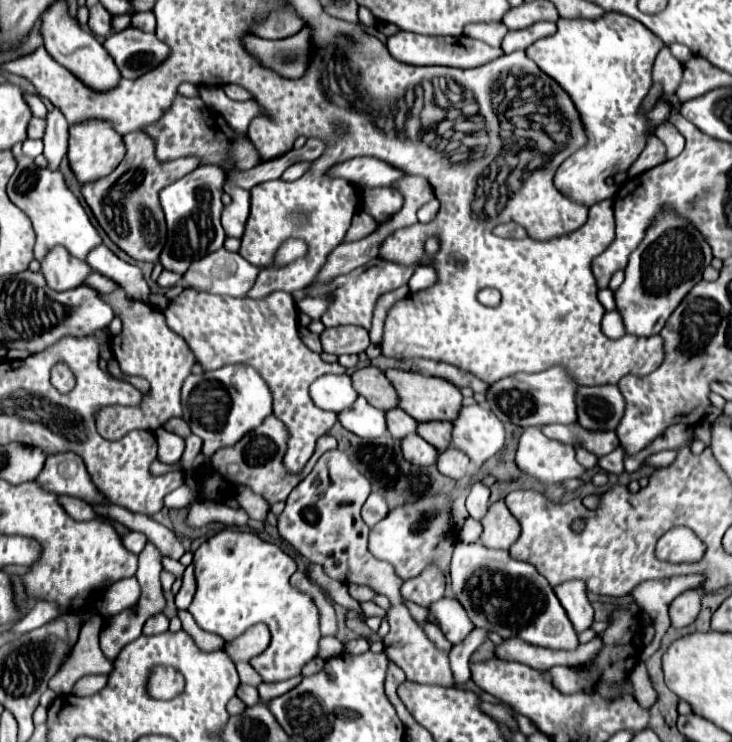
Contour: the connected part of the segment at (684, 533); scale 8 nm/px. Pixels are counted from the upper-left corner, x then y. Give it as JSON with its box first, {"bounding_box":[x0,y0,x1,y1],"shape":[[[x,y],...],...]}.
{"bounding_box":[656,527,706,563],"shape":[[[674,527],[656,545],[656,557],[670,563],[690,563],[702,559],[706,545],[688,527]]]}

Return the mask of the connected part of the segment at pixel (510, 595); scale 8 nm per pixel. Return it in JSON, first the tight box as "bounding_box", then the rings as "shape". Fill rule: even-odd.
{"bounding_box":[450,541,580,651],"shape":[[[458,541],[452,555],[450,577],[456,599],[464,605],[476,627],[494,631],[504,639],[520,637],[530,645],[548,649],[574,651],[580,645],[578,635],[548,581],[534,565],[512,559],[508,551],[488,549],[478,541]]]}

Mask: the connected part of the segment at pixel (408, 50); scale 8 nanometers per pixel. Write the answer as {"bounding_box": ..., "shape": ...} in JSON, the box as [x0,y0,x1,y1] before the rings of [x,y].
{"bounding_box":[386,31,503,69],"shape":[[[398,31],[396,35],[388,37],[386,43],[390,55],[402,63],[408,65],[446,65],[446,67],[460,67],[460,69],[470,69],[470,67],[480,67],[488,61],[492,61],[503,54],[501,48],[493,48],[482,41],[470,39],[470,37],[428,37],[428,35],[418,35],[418,33],[408,33],[408,31]]]}

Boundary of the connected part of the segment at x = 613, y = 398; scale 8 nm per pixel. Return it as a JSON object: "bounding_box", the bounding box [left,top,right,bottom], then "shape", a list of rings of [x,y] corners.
{"bounding_box":[576,385,626,431],"shape":[[[616,385],[580,387],[576,395],[578,423],[588,431],[616,431],[626,403]]]}

